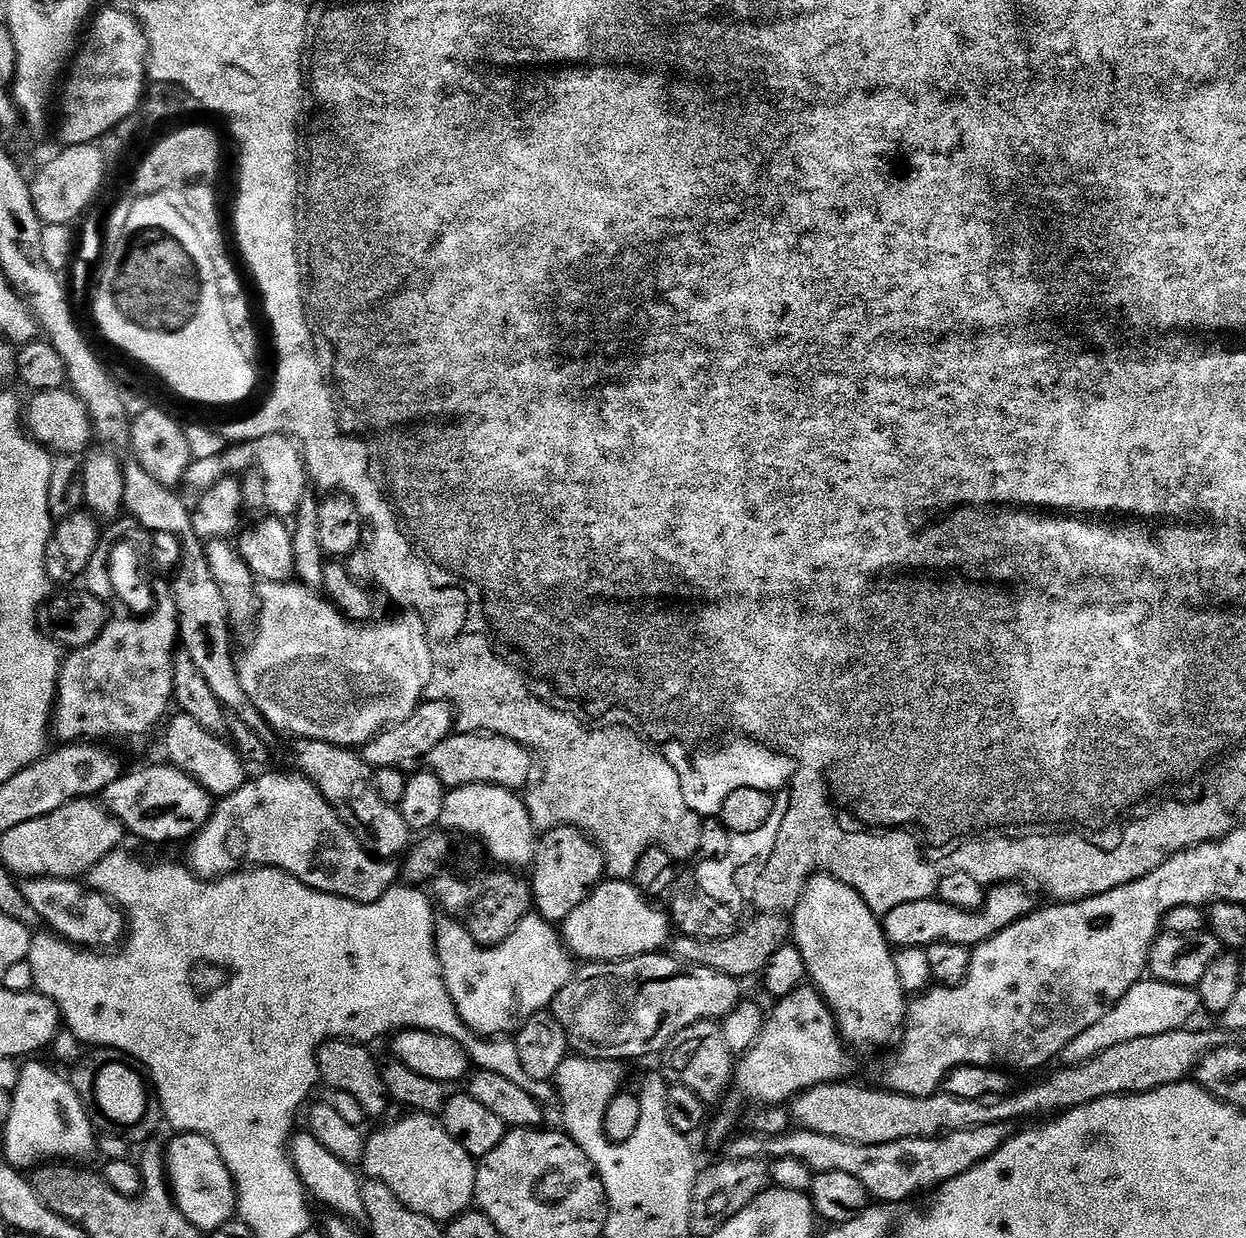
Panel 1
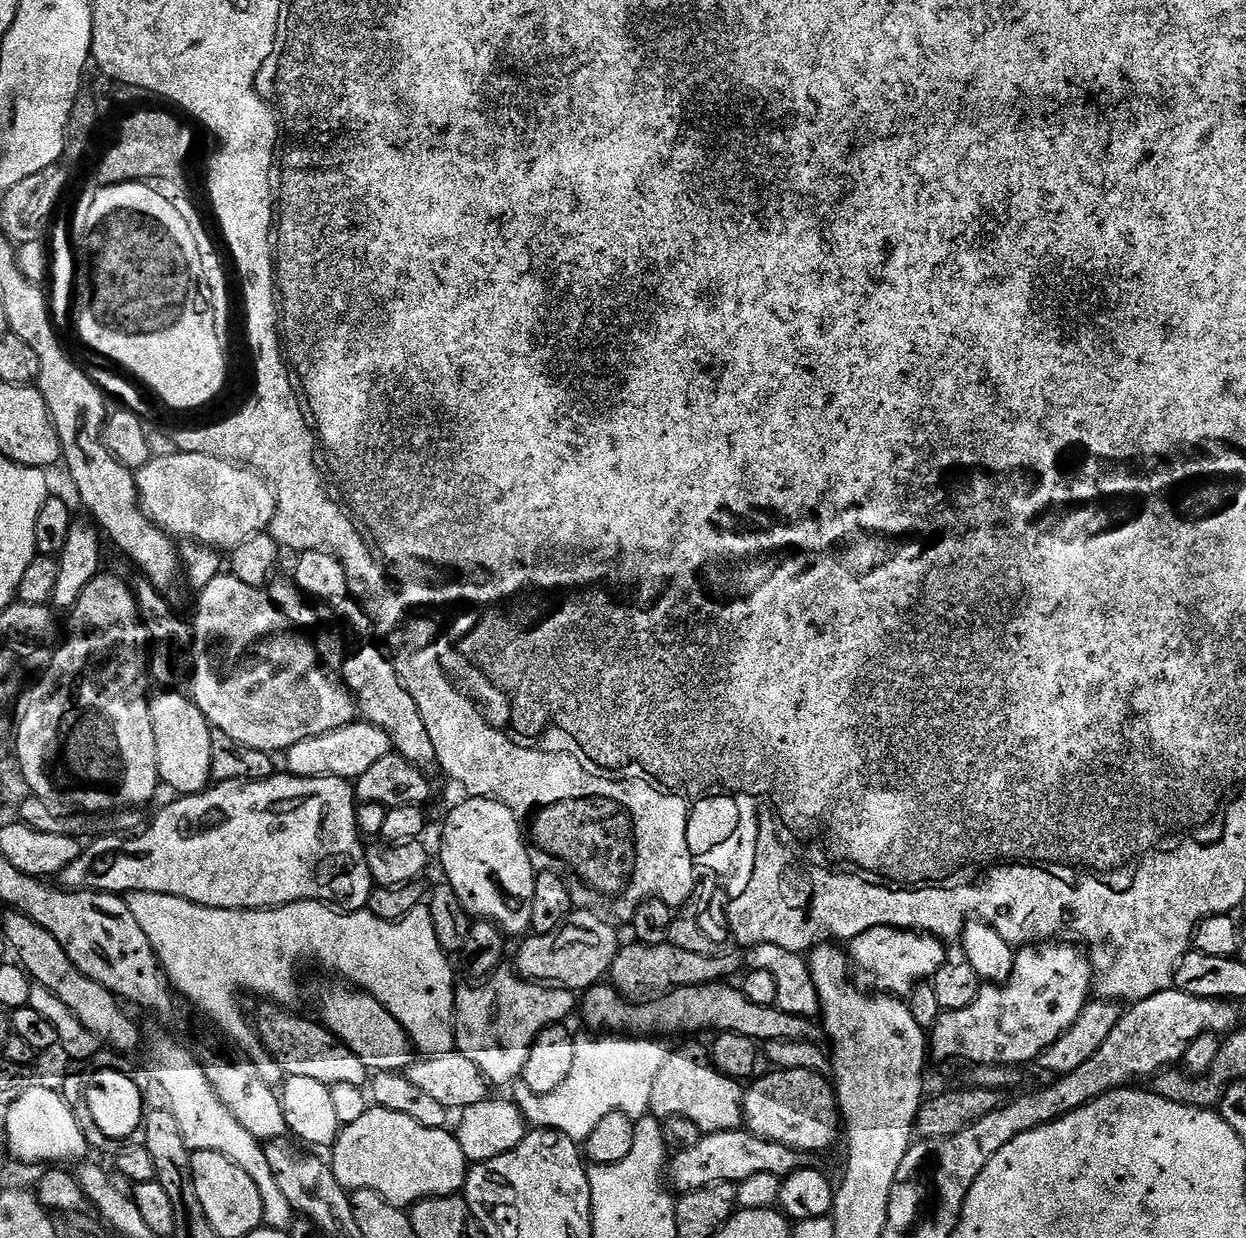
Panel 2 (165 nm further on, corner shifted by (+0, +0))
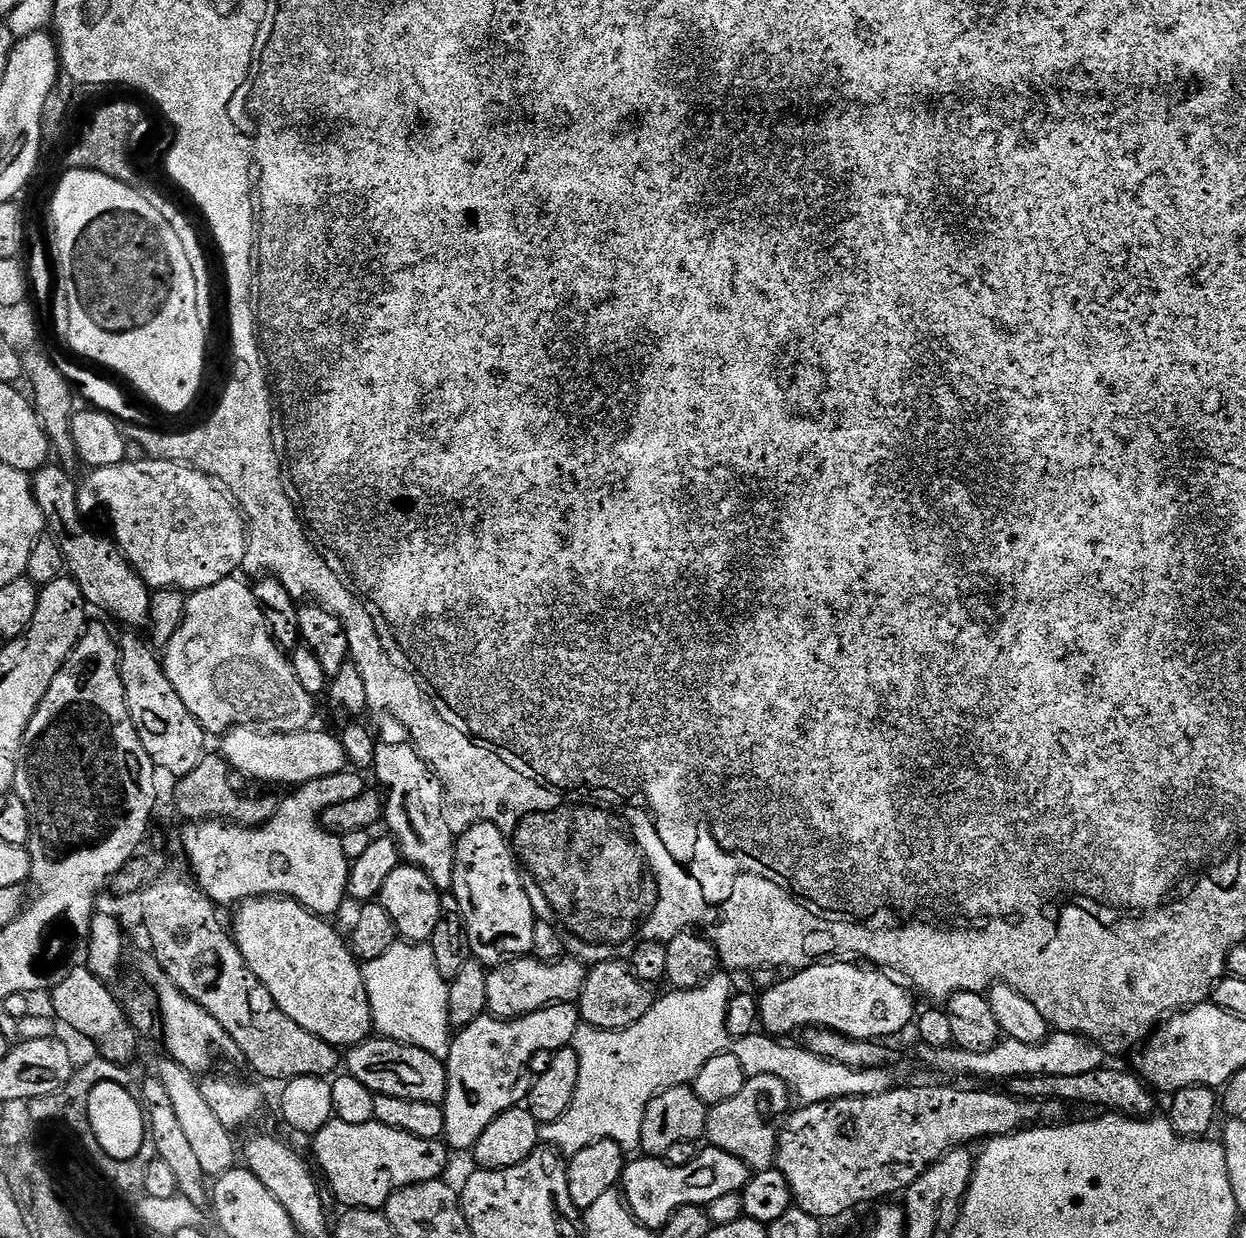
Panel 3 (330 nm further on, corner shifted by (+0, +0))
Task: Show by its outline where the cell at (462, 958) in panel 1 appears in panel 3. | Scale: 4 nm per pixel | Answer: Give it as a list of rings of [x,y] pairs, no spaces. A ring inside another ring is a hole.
[[[553,1004],[551,1008],[543,1008],[540,1012],[531,1012],[526,1016],[518,1016],[515,1020],[499,1020],[497,1016],[485,1014],[479,1016],[470,1026],[459,1029],[455,1033],[452,1045],[446,1057],[448,1070],[448,1090],[442,1105],[446,1126],[444,1136],[449,1149],[460,1152],[475,1149],[478,1138],[506,1110],[519,1108],[528,1099],[534,1076],[527,1072],[528,1063],[543,1048],[549,1053],[556,1053],[569,1047],[577,1039],[581,1026],[580,1009],[576,1004]]]

